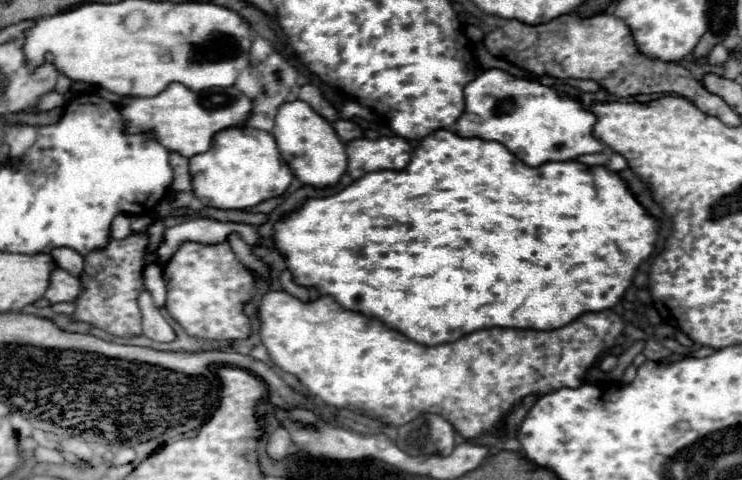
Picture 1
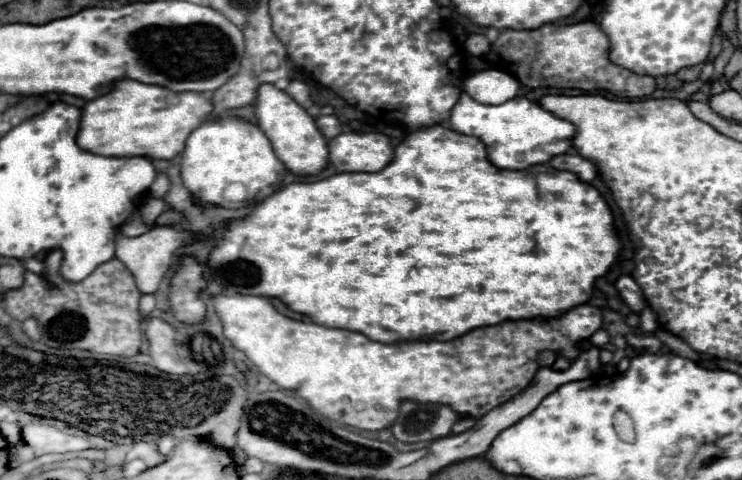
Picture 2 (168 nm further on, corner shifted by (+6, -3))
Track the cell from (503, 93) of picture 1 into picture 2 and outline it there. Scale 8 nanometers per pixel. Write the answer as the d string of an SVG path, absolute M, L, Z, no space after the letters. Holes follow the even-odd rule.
M464 91L452 109L450 127L464 135L482 139L490 163L500 169L528 169L536 163L548 163L552 157L568 153L572 139L576 137L576 127L570 121L552 115L540 107L540 103L530 101L524 95L516 95L502 105L482 105Z

